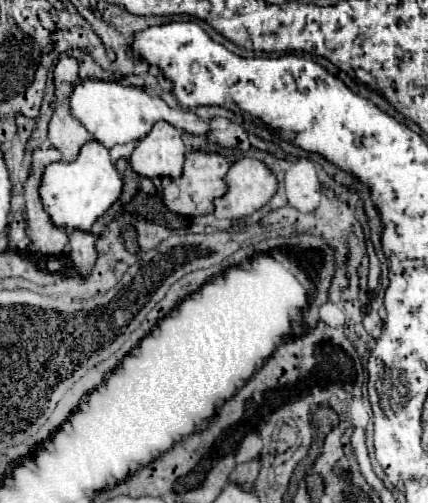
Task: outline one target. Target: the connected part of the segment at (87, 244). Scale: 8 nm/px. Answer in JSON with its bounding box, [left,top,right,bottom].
[69,231,97,277]

